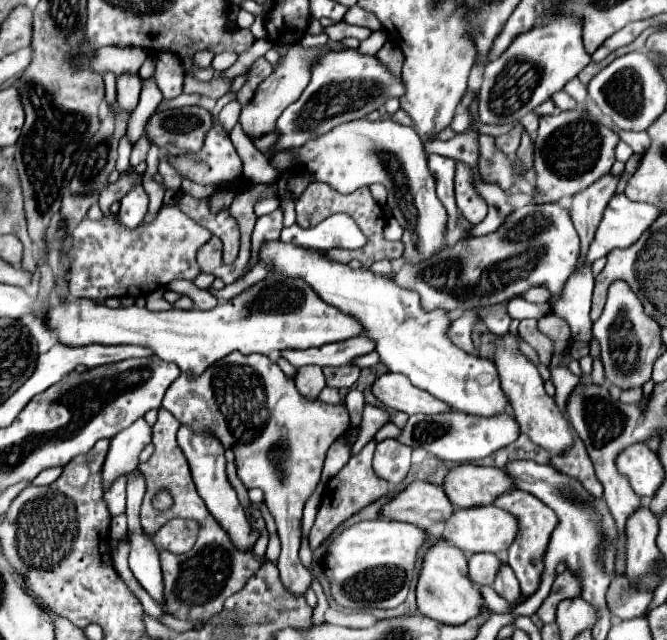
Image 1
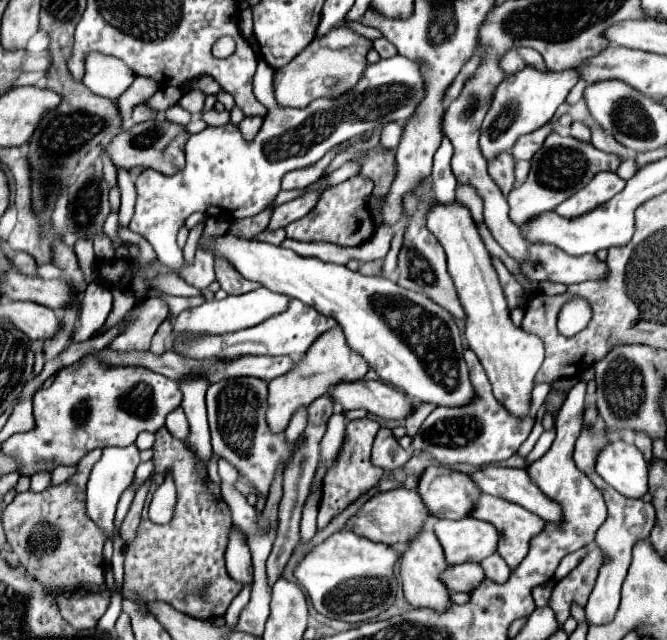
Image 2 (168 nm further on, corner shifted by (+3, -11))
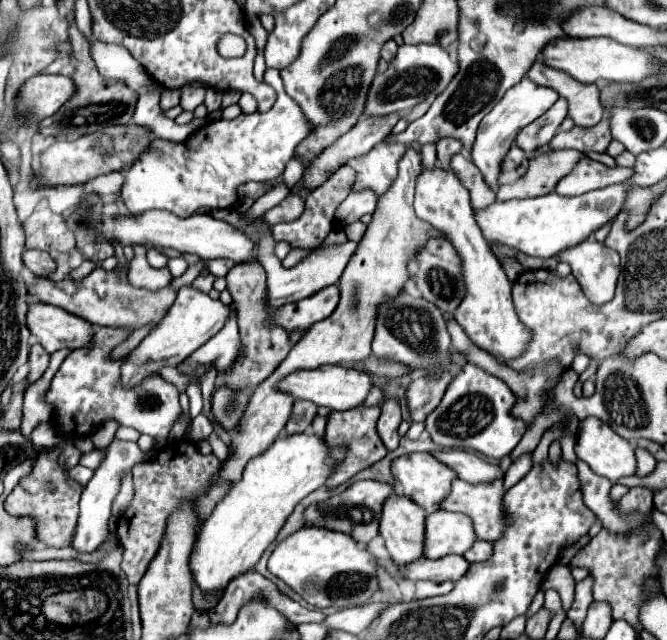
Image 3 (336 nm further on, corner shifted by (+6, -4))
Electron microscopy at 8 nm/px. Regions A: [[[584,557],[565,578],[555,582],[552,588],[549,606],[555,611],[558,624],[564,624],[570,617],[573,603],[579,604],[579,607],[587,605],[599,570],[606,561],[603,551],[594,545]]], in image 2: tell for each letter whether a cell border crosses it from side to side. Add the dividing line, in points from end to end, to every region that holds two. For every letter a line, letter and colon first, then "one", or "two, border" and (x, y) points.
A: one

